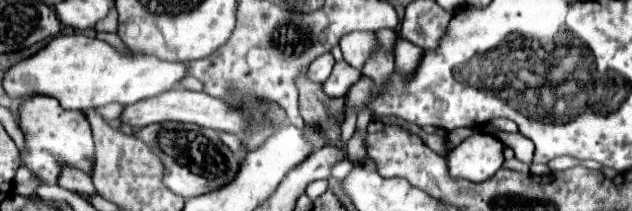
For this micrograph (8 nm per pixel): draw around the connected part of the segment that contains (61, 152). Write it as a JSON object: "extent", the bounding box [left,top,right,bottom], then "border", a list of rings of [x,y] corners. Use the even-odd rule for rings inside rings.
{"extent":[18,97,94,185],"border":[[[32,97],[22,103],[18,123],[26,135],[26,149],[22,151],[22,163],[26,163],[44,183],[56,185],[56,177],[60,173],[62,163],[78,167],[86,173],[92,171],[94,141],[90,123],[86,121],[84,113],[62,109],[60,103],[56,103],[56,99],[50,97]]]}

